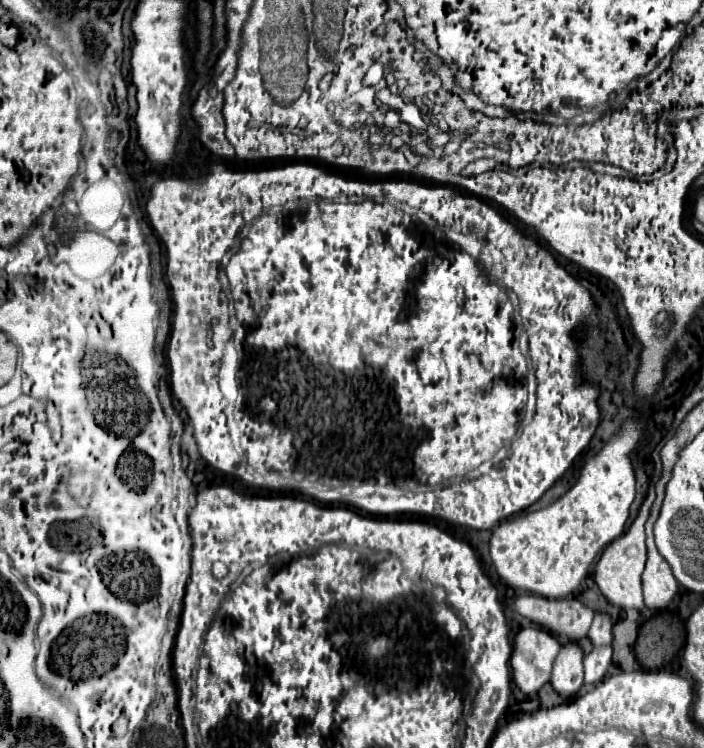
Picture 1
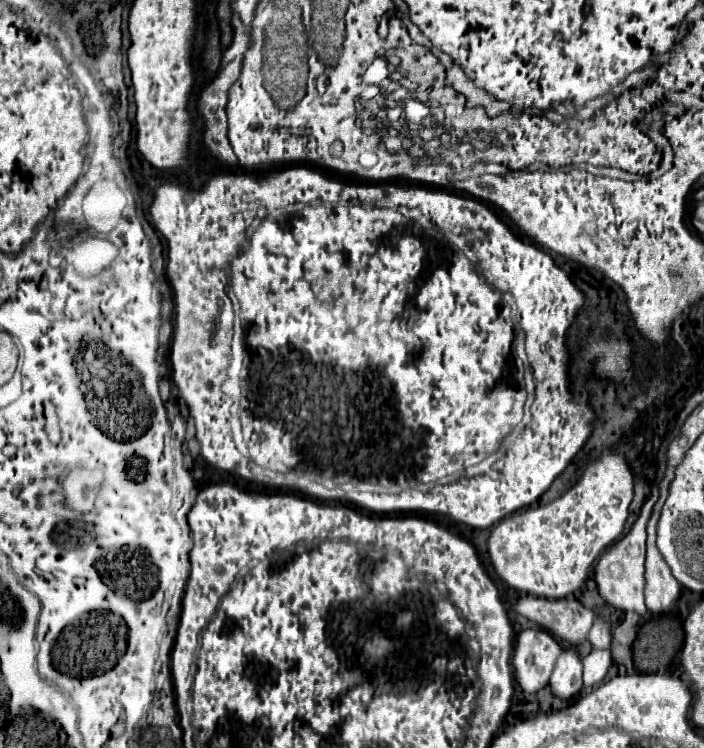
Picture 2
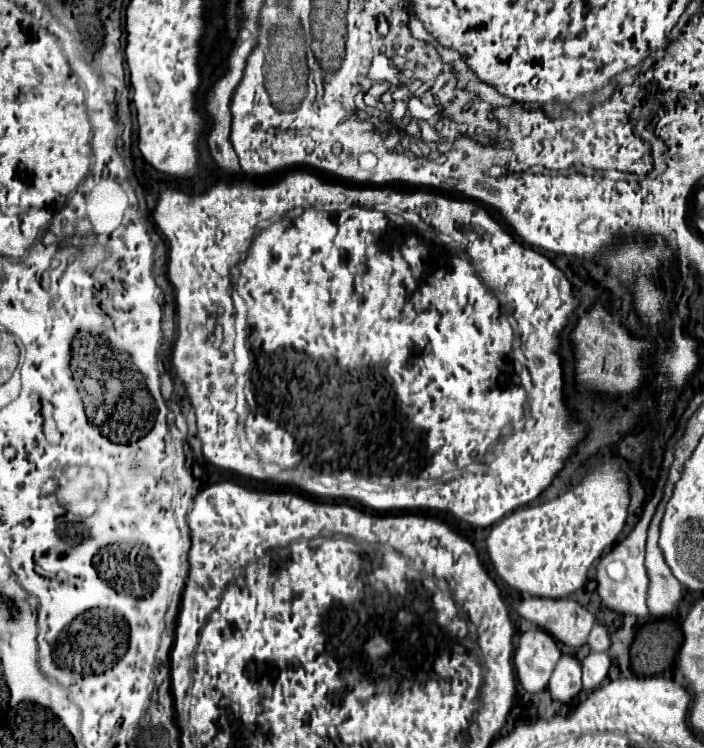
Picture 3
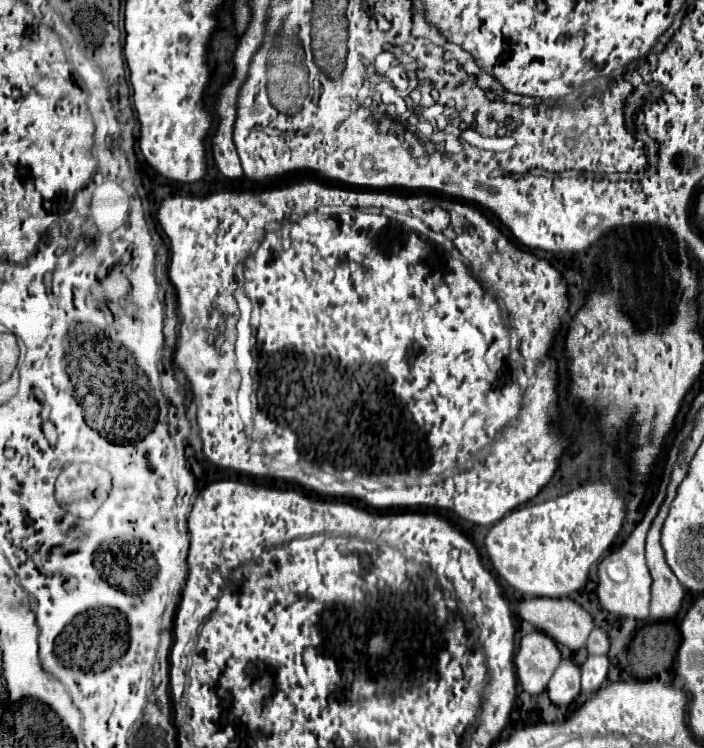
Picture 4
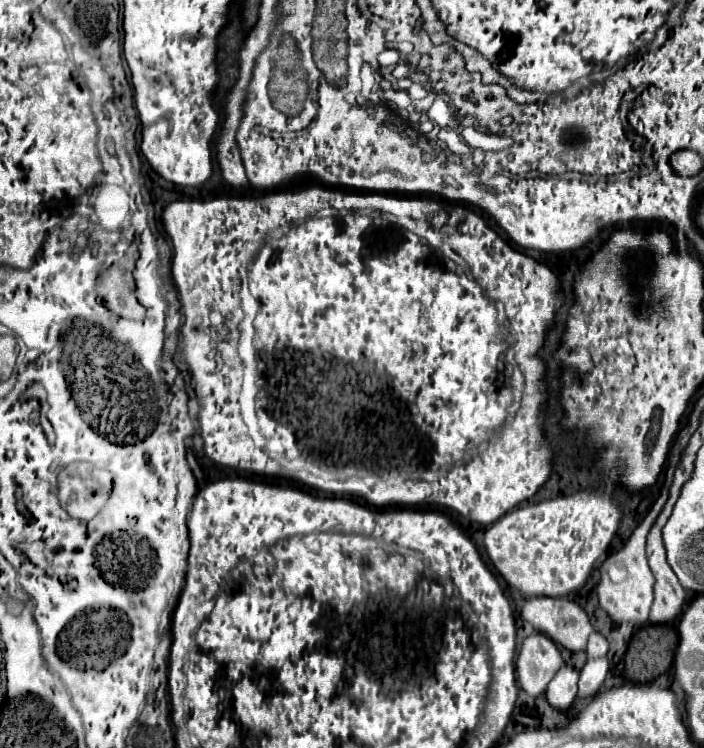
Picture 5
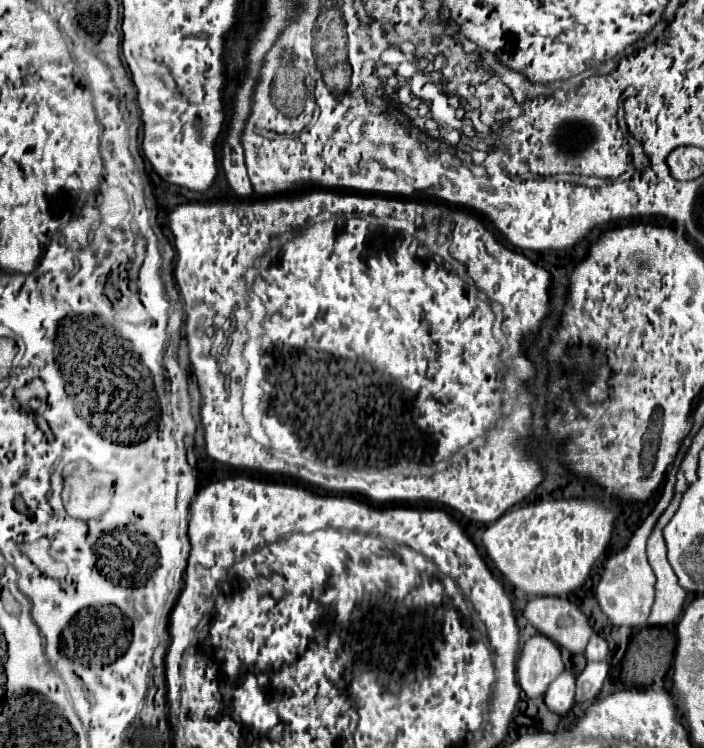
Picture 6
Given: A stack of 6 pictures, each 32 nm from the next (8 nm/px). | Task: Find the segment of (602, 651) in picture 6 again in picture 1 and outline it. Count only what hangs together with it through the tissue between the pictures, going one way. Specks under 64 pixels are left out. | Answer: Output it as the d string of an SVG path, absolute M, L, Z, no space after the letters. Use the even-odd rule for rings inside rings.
M596 612L594 616L594 622L590 626L590 632L588 632L588 638L592 640L594 646L604 646L604 644L612 644L612 618L606 614L606 612Z

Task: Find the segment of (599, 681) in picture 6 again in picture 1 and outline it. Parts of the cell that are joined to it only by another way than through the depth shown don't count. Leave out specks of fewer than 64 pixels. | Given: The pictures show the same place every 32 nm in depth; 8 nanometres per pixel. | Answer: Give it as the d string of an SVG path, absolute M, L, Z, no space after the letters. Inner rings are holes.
M594 646L594 650L584 658L584 682L596 684L604 678L612 660L612 646Z

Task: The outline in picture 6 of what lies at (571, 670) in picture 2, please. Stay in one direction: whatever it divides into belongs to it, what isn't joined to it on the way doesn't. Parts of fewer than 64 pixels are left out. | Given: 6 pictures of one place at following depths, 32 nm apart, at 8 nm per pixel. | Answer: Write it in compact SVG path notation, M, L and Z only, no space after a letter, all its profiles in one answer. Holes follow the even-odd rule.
M564 670L546 690L544 700L548 708L556 714L566 714L572 704L574 704L574 694L576 694L576 674L570 670Z

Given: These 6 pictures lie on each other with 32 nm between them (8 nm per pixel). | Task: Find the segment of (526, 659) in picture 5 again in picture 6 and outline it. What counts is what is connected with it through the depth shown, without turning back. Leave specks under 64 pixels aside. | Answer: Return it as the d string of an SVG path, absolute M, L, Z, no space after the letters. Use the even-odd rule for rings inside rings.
M536 634L526 640L522 648L518 660L518 682L530 698L538 698L546 692L548 684L556 678L556 674L560 674L562 668L564 662L558 646L550 638Z

